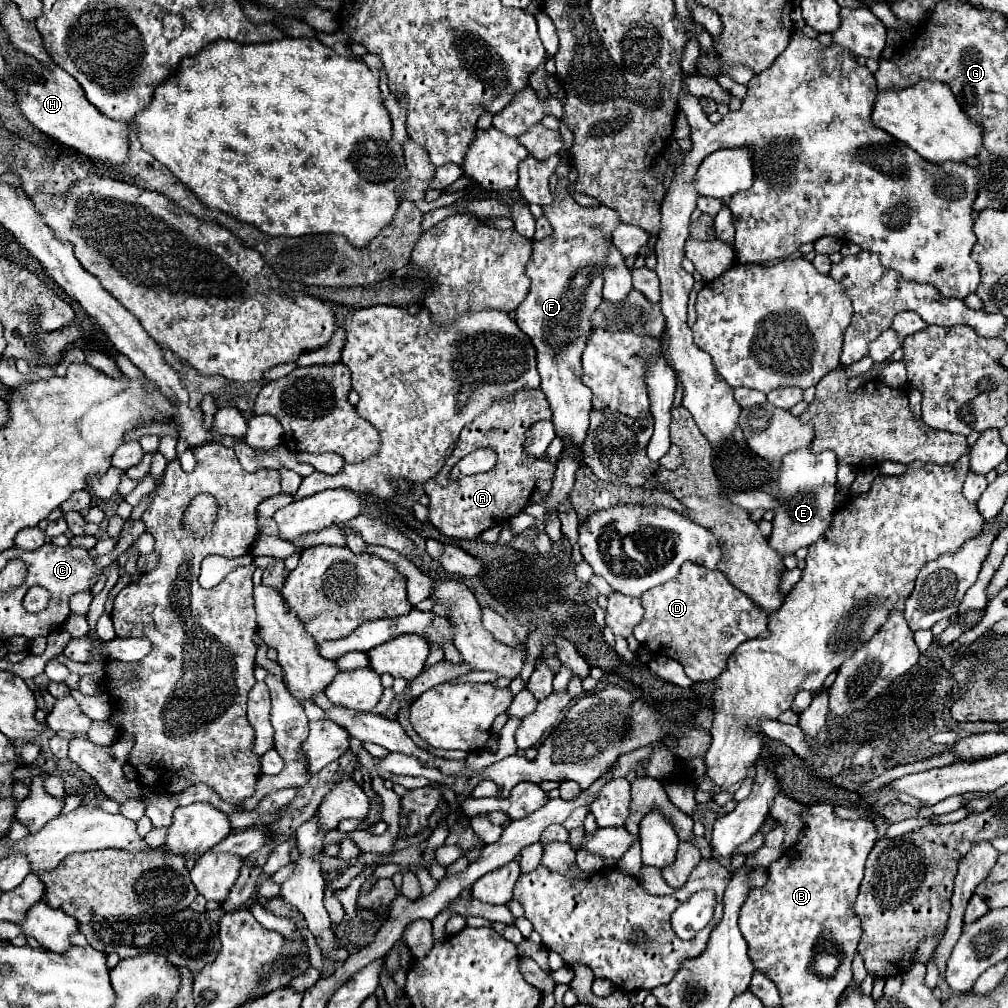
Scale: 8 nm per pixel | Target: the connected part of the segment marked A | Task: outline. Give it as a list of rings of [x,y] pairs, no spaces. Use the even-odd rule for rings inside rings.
[[[526,389],[514,393],[510,399],[502,399],[494,403],[490,409],[486,409],[478,419],[468,423],[462,433],[456,449],[444,463],[444,467],[424,483],[424,493],[430,499],[428,505],[428,519],[430,523],[440,529],[448,537],[456,539],[476,539],[482,531],[500,525],[504,519],[510,519],[518,515],[526,503],[530,501],[530,493],[534,491],[536,483],[540,479],[552,479],[554,471],[546,471],[548,463],[540,461],[536,457],[530,457],[524,453],[524,433],[530,425],[552,419],[550,405],[546,403],[546,395],[542,395],[542,389]],[[478,447],[492,447],[498,455],[496,465],[488,473],[476,473],[466,475],[460,479],[450,479],[452,467],[472,453]]]

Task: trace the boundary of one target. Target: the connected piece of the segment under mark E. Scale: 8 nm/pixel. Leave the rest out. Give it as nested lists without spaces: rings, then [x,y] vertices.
[[[802,447],[792,451],[782,459],[780,469],[780,507],[774,515],[774,529],[768,537],[770,547],[778,553],[780,559],[796,553],[800,547],[810,547],[828,527],[830,515],[836,511],[836,455],[826,449],[814,453],[812,447]]]

